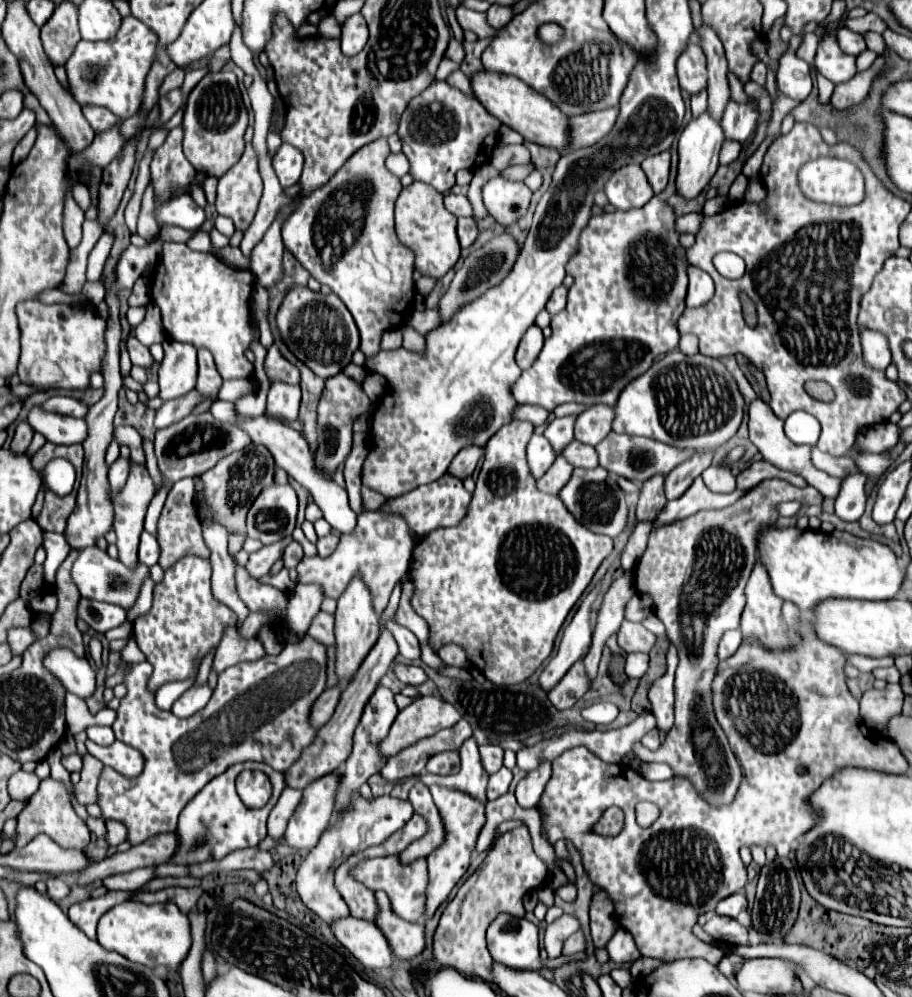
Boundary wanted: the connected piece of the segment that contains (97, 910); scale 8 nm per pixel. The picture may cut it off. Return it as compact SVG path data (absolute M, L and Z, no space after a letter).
M110 891L108 895L104 897L98 897L98 899L88 899L88 901L82 901L82 903L76 903L70 907L68 911L68 917L70 921L82 929L90 939L96 939L96 927L98 927L98 921L100 917L112 909L114 905L122 903L122 901L128 901L128 891L126 893L116 893L116 891Z

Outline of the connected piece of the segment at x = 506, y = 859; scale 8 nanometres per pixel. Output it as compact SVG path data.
M526 825L496 837L484 863L466 879L458 895L448 903L446 913L434 935L434 957L442 967L452 967L466 977L492 981L492 957L486 949L486 929L500 913L524 917L522 897L530 889L538 889L548 879L546 863L534 853L532 837Z

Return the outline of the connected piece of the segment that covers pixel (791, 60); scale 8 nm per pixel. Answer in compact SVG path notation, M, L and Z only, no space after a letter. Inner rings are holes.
M790 39L788 51L780 57L778 65L778 91L794 101L804 101L812 91L810 65L796 55L802 39Z

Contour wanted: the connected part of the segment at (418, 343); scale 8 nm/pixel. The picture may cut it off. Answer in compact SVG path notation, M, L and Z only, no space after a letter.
M406 325L404 329L402 328L403 333L403 342L402 347L413 351L419 354L423 354L425 352L425 338L416 332L412 327Z

